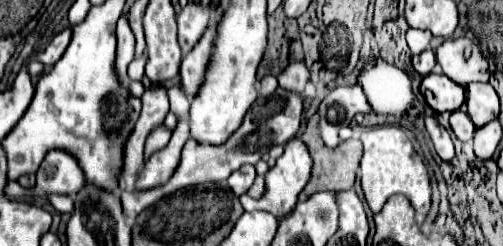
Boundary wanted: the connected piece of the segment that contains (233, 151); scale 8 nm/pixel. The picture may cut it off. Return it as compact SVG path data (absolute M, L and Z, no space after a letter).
M277 88L271 96L267 98L257 98L253 106L247 110L243 124L239 130L221 146L207 146L207 144L197 144L195 140L187 140L183 146L183 156L179 162L179 170L163 188L151 188L149 192L139 192L139 190L123 190L120 194L121 204L124 213L131 218L129 224L135 220L147 206L155 204L155 200L161 200L163 196L169 196L171 192L177 192L177 188L189 188L195 184L205 184L205 182L221 182L227 180L231 172L241 168L243 164L257 164L265 152L269 152L271 146L275 144L285 144L289 138L293 138L301 126L301 112L303 112L303 96L297 92L287 92L283 88Z

